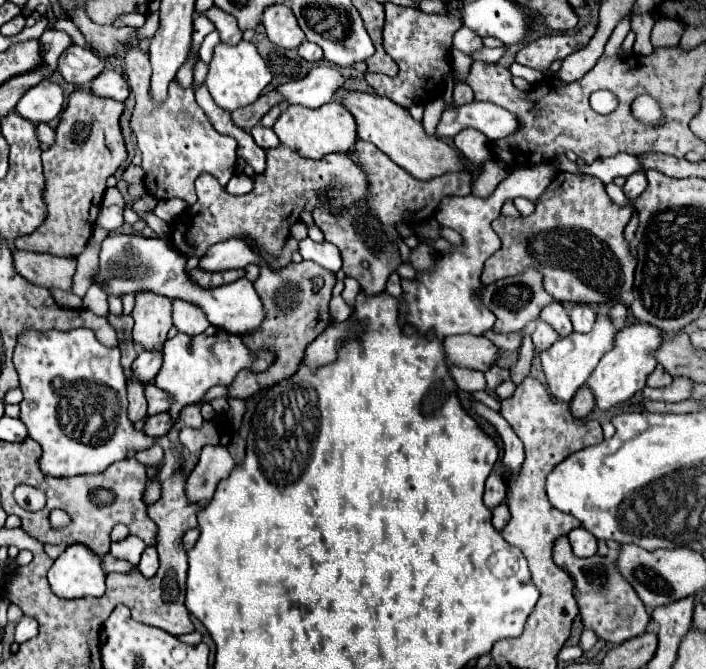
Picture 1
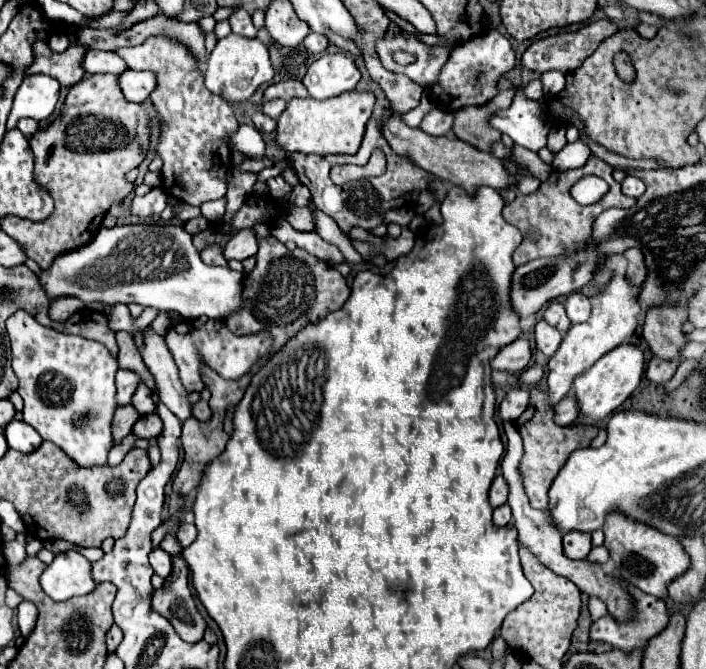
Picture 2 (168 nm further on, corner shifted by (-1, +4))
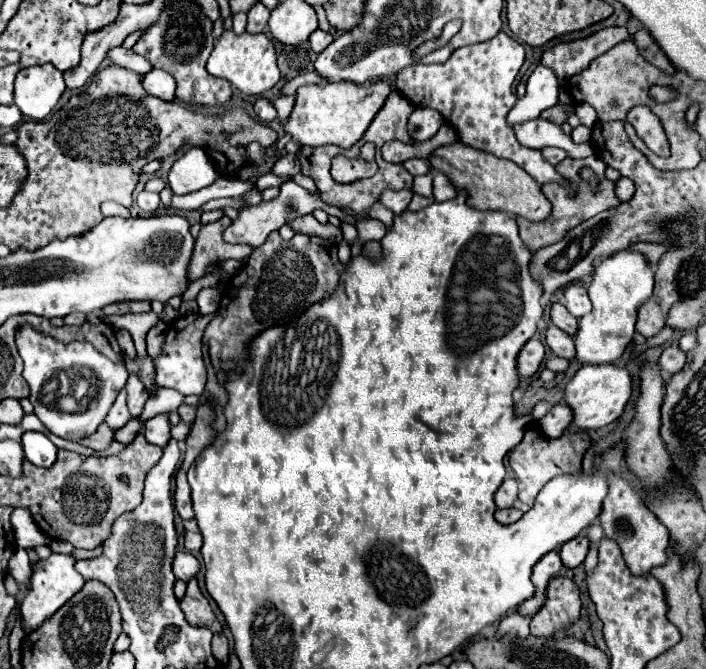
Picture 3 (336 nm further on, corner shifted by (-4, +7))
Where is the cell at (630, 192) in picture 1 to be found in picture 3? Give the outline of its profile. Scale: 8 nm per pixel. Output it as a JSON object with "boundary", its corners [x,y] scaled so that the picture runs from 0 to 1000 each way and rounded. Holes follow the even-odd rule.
{"boundary":[[[878,265],[873,271],[873,294],[878,300],[890,300],[895,291],[898,291],[898,274],[892,268],[887,268],[887,265]]]}

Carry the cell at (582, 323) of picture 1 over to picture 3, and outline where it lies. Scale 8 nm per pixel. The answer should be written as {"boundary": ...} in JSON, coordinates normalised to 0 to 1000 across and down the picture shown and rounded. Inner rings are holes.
{"boundary":[[[810,423],[799,432],[799,447],[796,447],[799,459],[813,471],[813,474],[827,474],[830,468],[836,468],[839,456],[836,456],[836,444],[830,438],[830,429],[822,423]]]}

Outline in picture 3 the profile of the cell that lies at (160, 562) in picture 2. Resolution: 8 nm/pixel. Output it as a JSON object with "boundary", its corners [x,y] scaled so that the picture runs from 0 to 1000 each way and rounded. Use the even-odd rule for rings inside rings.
{"boundary":[[[252,824],[246,833],[246,859],[252,865],[258,865],[261,871],[266,871],[269,865],[275,865],[283,854],[283,842],[272,827],[263,824]]]}

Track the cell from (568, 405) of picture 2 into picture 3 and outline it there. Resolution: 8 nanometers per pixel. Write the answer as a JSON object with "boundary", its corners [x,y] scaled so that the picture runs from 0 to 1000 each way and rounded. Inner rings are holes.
{"boundary":[[[790,602],[762,629],[762,641],[773,653],[793,653],[793,647],[799,647],[807,632],[810,632],[810,617],[805,614],[805,605]]]}

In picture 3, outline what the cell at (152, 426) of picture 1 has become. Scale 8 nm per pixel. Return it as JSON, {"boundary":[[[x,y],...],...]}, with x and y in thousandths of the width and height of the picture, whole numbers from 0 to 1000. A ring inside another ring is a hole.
{"boundary":[[[184,626],[176,638],[170,638],[170,641],[164,644],[164,659],[181,665],[181,662],[193,653],[193,647],[195,647],[201,638],[204,638],[201,629],[195,629],[195,626]]]}

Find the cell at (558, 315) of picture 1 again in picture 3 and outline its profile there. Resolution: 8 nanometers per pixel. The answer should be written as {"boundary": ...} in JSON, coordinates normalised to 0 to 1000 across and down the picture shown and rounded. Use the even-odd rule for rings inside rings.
{"boundary":[[[785,453],[785,456],[782,456],[779,474],[782,474],[782,483],[785,483],[790,492],[802,495],[807,504],[816,501],[816,495],[819,495],[819,477],[810,474],[796,453]]]}

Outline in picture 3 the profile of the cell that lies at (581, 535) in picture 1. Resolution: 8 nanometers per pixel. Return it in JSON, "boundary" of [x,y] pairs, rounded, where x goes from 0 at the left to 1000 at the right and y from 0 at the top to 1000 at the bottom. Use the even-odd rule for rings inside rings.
{"boundary":[[[819,800],[819,803],[813,803],[810,809],[805,809],[805,812],[793,821],[796,845],[799,845],[802,851],[819,848],[819,845],[827,839],[827,833],[830,833],[833,818],[836,818],[836,809],[833,809],[827,800]]]}

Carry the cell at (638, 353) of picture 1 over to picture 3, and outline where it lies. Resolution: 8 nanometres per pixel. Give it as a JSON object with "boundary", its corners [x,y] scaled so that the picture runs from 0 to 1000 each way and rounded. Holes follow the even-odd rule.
{"boundary":[[[827,546],[805,572],[799,581],[799,602],[810,611],[810,635],[816,635],[822,644],[833,641],[850,641],[867,629],[873,629],[890,596],[895,590],[895,567],[892,558],[875,546]]]}

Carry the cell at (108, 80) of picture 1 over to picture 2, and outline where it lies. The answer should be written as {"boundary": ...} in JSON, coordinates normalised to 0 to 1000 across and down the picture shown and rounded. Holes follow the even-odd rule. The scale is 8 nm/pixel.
{"boundary":[[[177,105],[169,114],[169,126],[183,152],[203,152],[205,146],[211,146],[214,135],[220,132],[220,111]]]}

